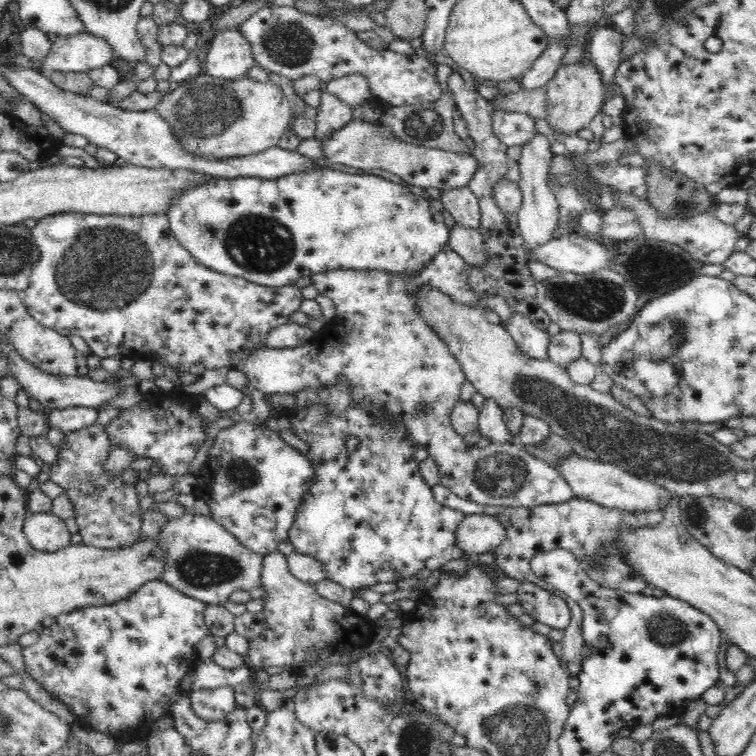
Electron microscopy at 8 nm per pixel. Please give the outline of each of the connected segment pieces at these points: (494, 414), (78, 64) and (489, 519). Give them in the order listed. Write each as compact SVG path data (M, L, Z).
M486 398L479 408L479 431L481 436L487 436L494 442L515 442L508 433L507 424L504 422L505 409L494 399Z
M85 30L72 36L61 36L54 42L46 57L44 67L48 73L51 71L90 72L104 66L112 66L111 62L116 58L112 46L105 38L100 38Z
M480 513L465 516L457 532L457 543L465 554L478 557L500 550L506 537L507 528L497 516Z

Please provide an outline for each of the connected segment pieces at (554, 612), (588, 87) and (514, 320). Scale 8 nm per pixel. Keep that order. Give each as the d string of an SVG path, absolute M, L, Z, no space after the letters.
M524 582L517 592L519 603L537 622L552 629L566 629L571 622L571 611L560 593L552 593L536 584Z
M582 56L578 61L561 65L545 87L547 93L548 124L558 136L572 136L588 127L601 112L609 91L604 87L602 72L591 58Z
M510 311L510 317L501 324L515 340L518 349L538 360L546 360L549 350L548 331L536 326L530 318L519 312Z

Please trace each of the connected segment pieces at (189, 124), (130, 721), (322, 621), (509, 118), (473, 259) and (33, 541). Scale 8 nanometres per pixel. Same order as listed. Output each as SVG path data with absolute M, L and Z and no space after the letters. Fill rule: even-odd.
M201 74L182 84L174 85L161 99L157 108L190 153L210 159L244 157L272 149L285 134L293 115L292 108L278 85L270 80L257 82L246 76L238 79L222 79Z
M154 580L142 586L138 592L132 594L128 600L122 600L113 605L106 606L87 606L82 610L76 610L72 614L62 614L56 618L56 623L50 628L42 628L39 631L39 639L31 647L23 648L25 666L31 672L31 676L43 687L54 699L64 703L76 718L76 726L82 729L89 728L98 732L117 732L116 738L121 742L130 741L131 739L143 740L150 725L154 720L162 715L166 710L164 706L168 704L170 696L180 690L180 684L185 680L185 676L192 669L195 662L195 648L204 638L210 636L210 630L206 627L204 621L204 610L206 605L190 596L181 594L165 581Z
M278 550L264 557L262 585L268 592L262 613L266 615L270 628L249 641L245 657L246 664L253 670L284 666L285 670L300 674L308 650L316 652L318 648L323 648L323 658L330 654L348 656L354 650L365 647L374 636L375 626L369 625L366 618L359 618L344 605L323 598L314 585L294 577L288 567L288 557Z
M496 112L492 119L492 129L506 147L524 146L538 136L535 119L528 114Z
M456 225L450 231L449 248L458 253L467 266L489 265L489 254L480 231Z
M28 512L23 524L24 535L35 550L52 553L70 545L71 534L64 520L50 513Z

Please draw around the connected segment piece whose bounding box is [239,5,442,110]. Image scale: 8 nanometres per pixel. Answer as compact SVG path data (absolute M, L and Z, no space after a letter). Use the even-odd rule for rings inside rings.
M273 5L261 7L239 27L250 42L256 65L269 73L276 72L292 81L311 75L326 85L329 81L360 72L370 83L371 102L381 110L406 105L415 108L418 104L437 102L441 98L434 63L416 53L374 50L360 41L355 31L335 18L303 13L295 6Z

